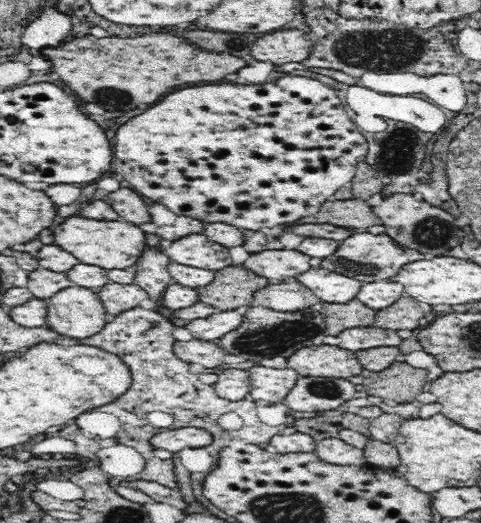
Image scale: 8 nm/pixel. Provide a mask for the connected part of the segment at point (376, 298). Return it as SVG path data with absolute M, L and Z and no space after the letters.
M391 279L376 281L375 283L364 283L358 291L357 298L366 307L380 310L390 307L404 295L406 295L405 287Z

